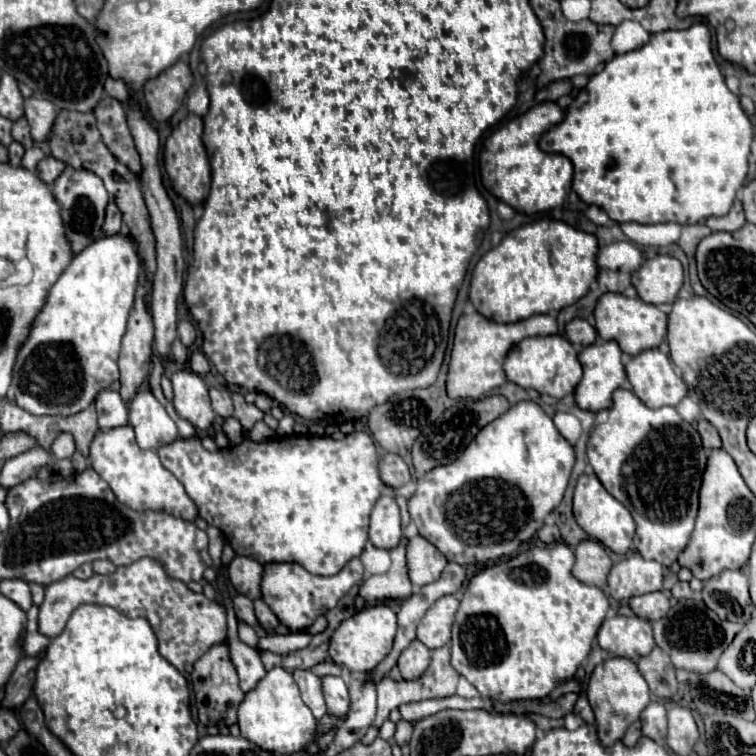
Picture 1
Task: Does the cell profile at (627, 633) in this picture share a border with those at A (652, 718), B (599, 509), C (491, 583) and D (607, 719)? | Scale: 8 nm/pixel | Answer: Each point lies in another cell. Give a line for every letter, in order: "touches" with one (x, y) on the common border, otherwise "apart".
A: apart
B: apart
C: touches (599, 627)
D: touches (626, 657)

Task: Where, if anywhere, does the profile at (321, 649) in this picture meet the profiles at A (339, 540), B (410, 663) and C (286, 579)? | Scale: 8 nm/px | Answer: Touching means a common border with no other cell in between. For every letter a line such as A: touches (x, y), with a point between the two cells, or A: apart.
A: apart
B: apart
C: touches (335, 606)

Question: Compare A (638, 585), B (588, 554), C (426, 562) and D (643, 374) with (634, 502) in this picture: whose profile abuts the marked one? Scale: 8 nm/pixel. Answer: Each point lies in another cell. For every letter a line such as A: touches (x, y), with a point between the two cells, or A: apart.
A: touches (649, 559)
B: apart
C: apart
D: touches (645, 404)

